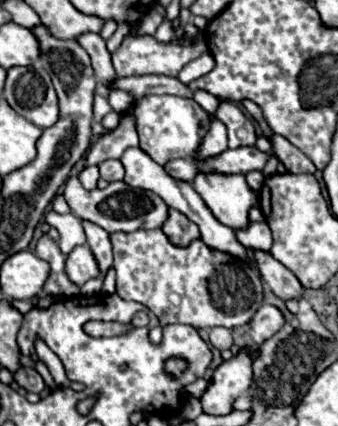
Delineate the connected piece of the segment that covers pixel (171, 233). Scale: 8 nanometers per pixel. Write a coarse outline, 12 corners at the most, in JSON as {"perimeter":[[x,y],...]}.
{"perimeter":[[168,211],[162,231],[184,247],[200,237],[198,227],[180,211]]}

